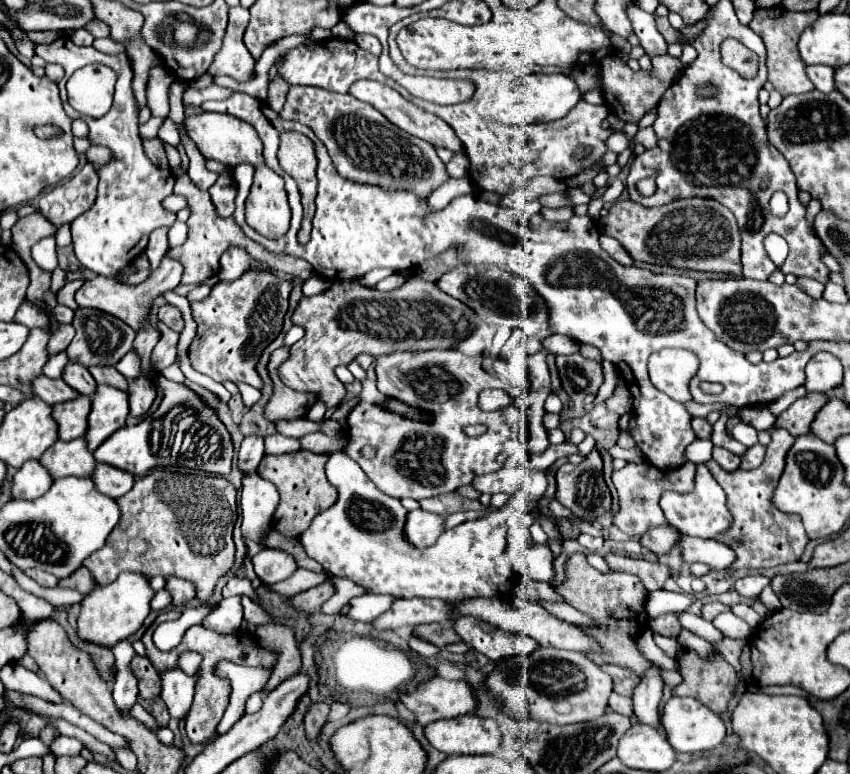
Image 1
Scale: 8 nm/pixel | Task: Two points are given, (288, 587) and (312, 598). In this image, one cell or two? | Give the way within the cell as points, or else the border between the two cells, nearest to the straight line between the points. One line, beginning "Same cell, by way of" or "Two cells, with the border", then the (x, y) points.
Two cells, with the border (293, 596), (302, 593), (303, 591), (307, 591), (307, 589), (311, 589), (311, 587), (316, 587), (317, 585), (326, 582), (332, 582)

